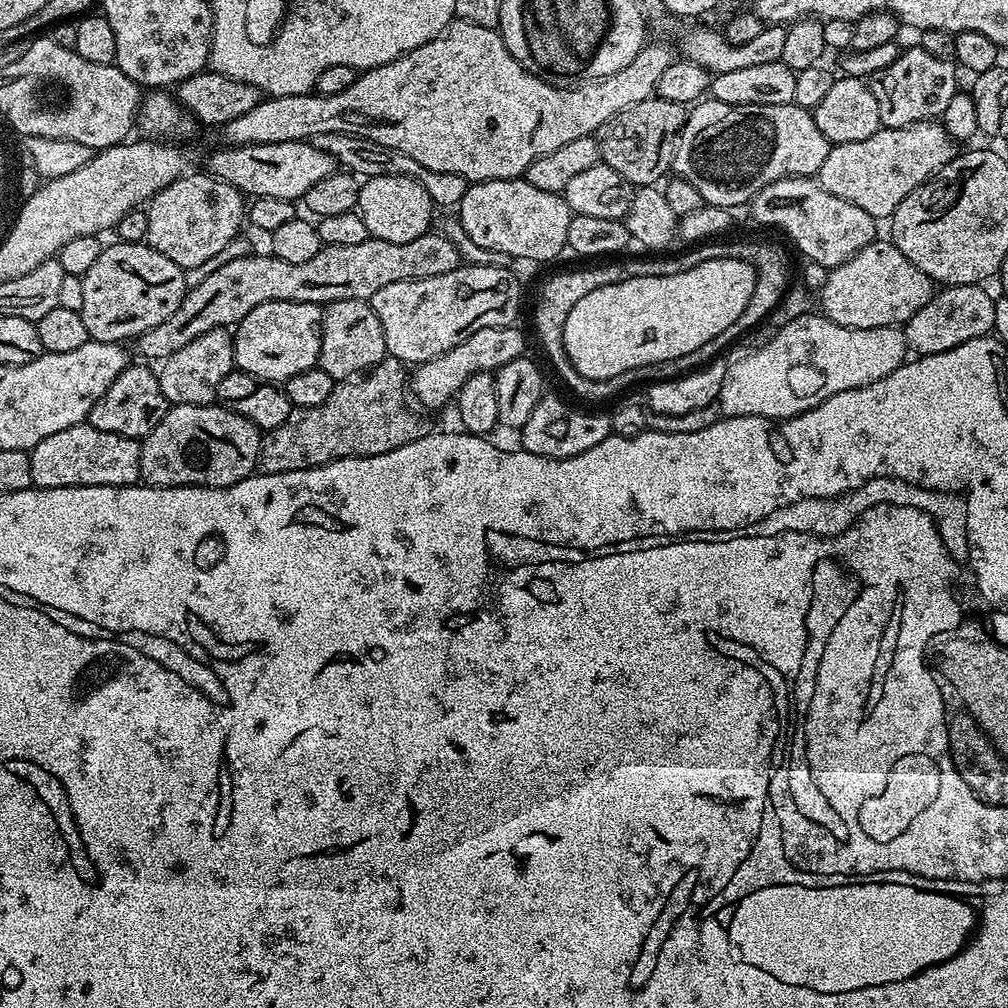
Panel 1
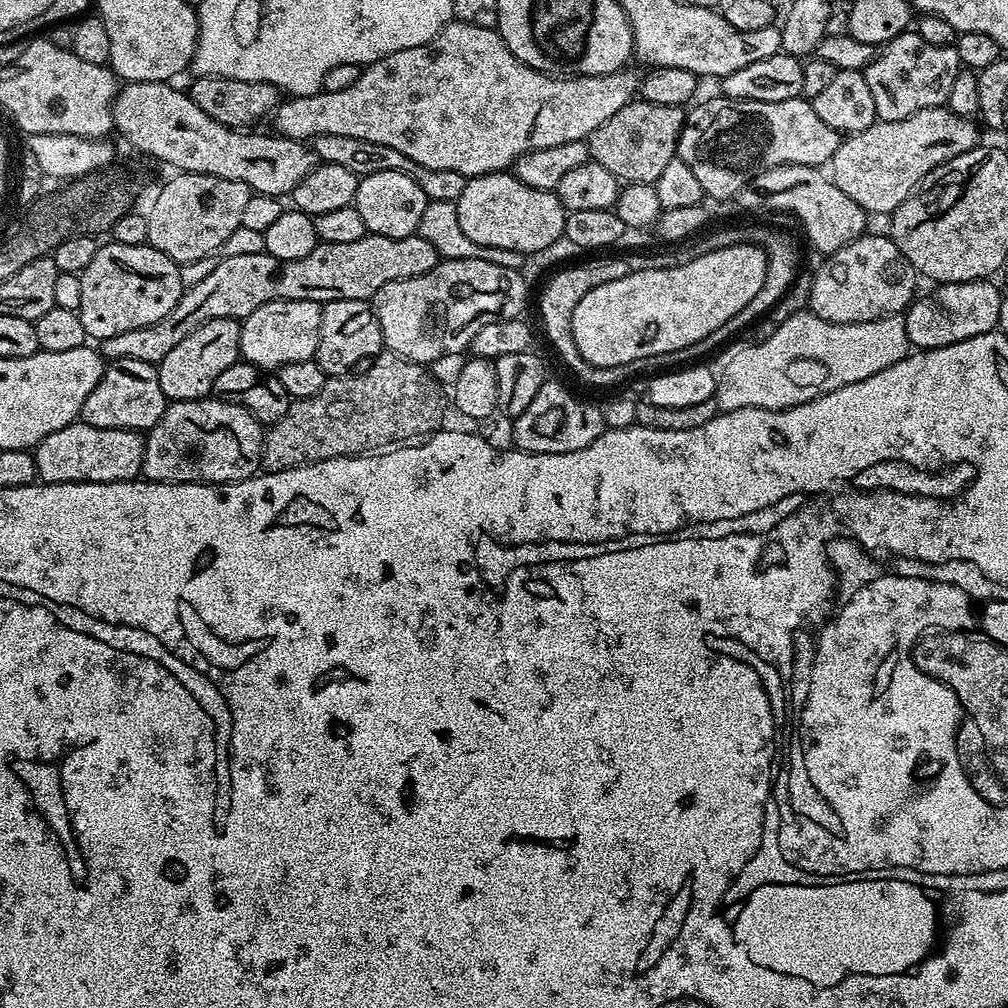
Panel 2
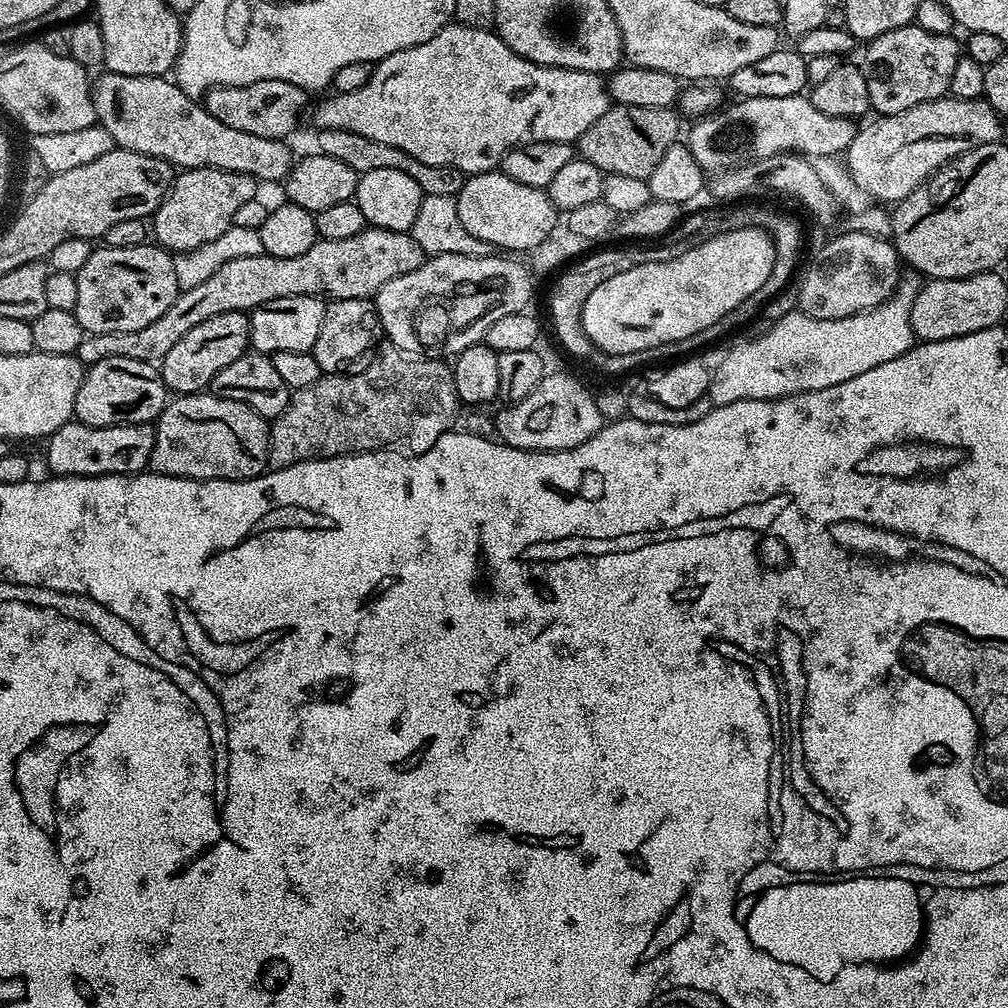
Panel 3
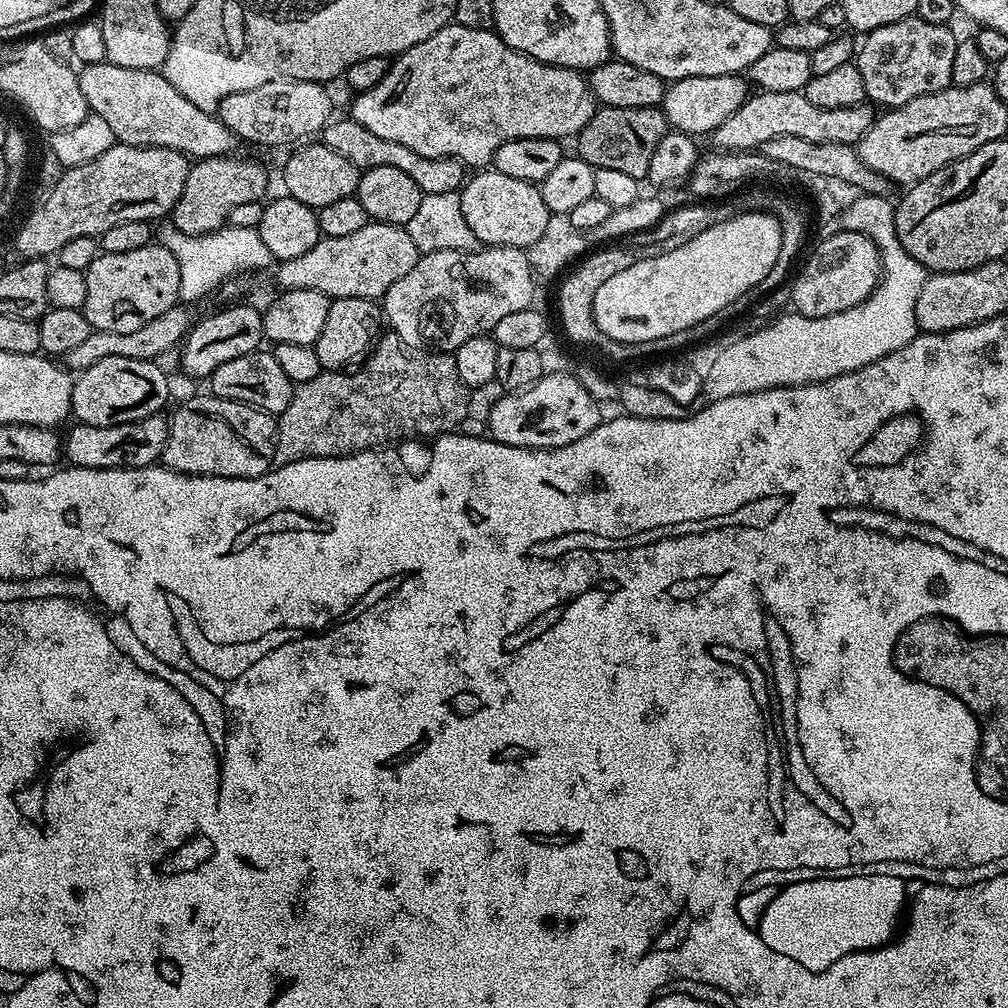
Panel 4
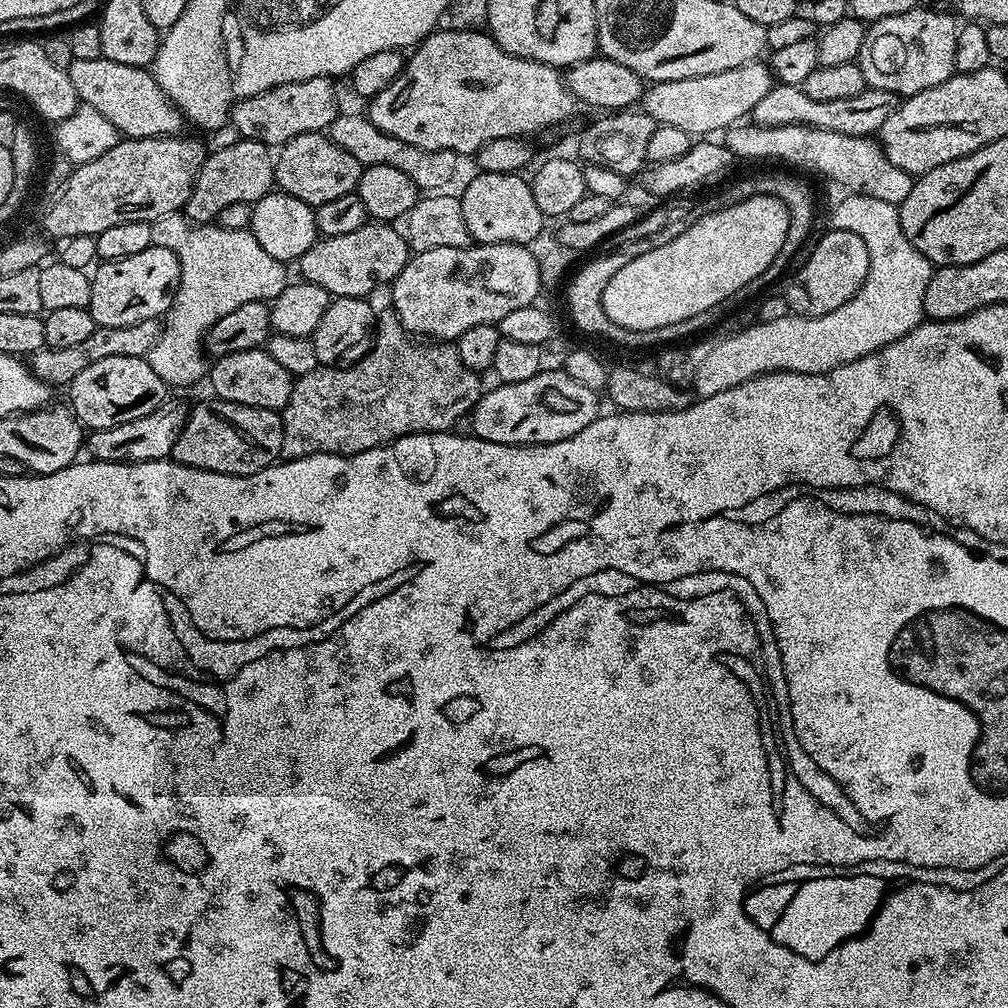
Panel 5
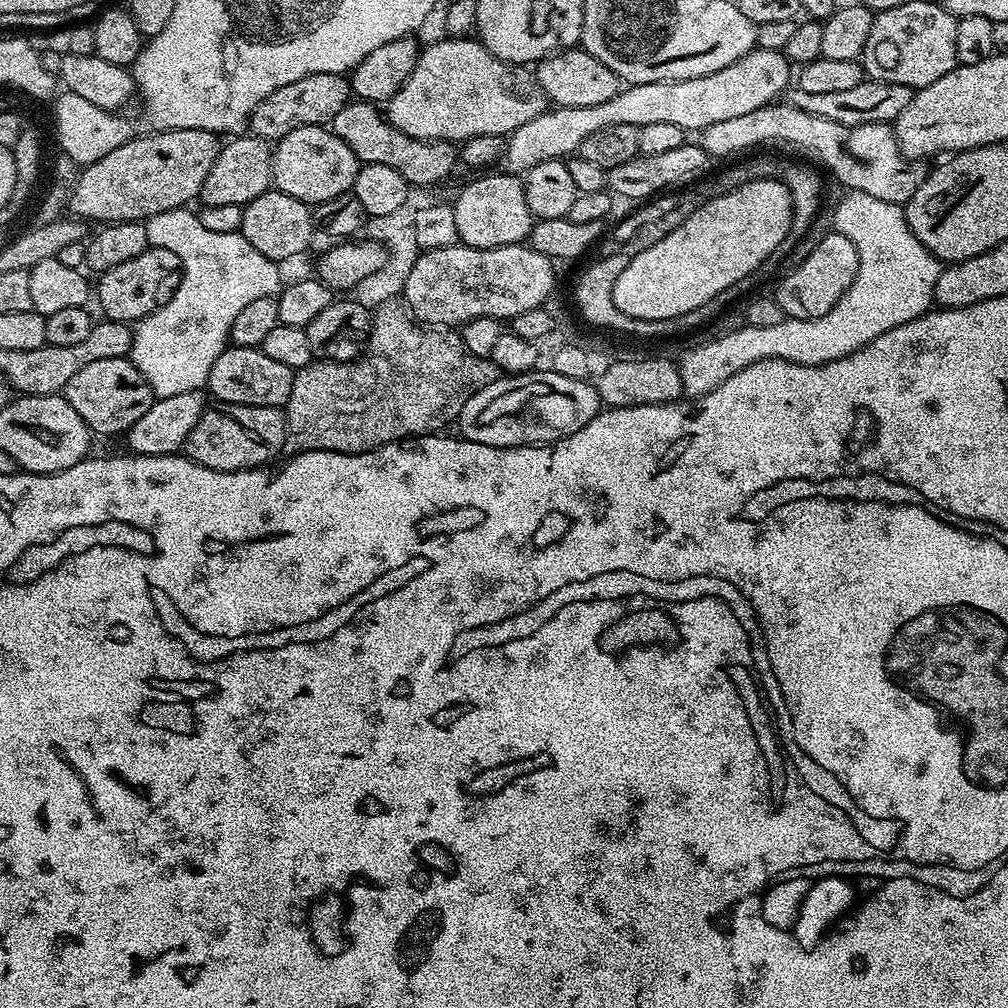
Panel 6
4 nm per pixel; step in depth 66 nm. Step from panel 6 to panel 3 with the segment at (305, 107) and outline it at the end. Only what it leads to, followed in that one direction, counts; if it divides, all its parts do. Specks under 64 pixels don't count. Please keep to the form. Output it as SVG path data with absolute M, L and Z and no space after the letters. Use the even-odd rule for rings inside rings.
M263 80L246 86L218 86L211 88L203 97L204 109L218 122L231 126L233 130L246 130L246 134L258 134L258 138L284 140L300 124L300 115L310 104L309 93L281 80Z

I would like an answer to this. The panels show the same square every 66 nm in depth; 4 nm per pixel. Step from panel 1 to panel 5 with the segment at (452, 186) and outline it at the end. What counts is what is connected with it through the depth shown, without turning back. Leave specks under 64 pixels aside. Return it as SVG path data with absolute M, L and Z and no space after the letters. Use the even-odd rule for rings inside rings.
M348 112L338 114L334 118L334 122L326 130L326 134L332 139L333 144L337 148L346 150L346 154L350 154L362 166L373 164L374 166L394 166L394 170L402 170L402 174L406 174L406 178L410 178L410 182L416 184L417 189L424 190L444 190L447 189L448 183L456 176L456 160L457 153L450 150L422 150L418 146L410 146L410 142L402 142L398 138L394 138L390 134L386 134L382 130L378 130L378 126L374 126L374 122L370 122L367 115L360 114L355 116L354 113Z

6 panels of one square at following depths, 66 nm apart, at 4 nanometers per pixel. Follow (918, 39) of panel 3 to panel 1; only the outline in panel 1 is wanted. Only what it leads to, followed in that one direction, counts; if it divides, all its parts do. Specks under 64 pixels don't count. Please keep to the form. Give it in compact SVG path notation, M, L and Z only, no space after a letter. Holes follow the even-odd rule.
M905 47L886 66L886 70L871 77L872 93L878 101L878 118L886 128L905 128L914 122L943 117L946 105L958 90L958 68L951 59L935 57L922 47Z

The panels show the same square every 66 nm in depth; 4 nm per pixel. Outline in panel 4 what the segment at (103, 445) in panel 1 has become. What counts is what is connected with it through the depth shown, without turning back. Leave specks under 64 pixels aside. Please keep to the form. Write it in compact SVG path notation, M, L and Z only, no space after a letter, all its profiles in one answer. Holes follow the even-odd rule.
M160 414L118 426L73 425L62 440L63 459L73 468L151 468L160 460L168 437L168 420Z

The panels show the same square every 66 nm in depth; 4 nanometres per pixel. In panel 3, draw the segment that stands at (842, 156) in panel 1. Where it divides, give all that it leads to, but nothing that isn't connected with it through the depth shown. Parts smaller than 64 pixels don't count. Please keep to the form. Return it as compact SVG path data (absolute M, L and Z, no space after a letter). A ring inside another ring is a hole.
M951 94L941 96L939 100L927 100L918 106L910 106L910 110L902 110L902 114L889 116L877 115L869 119L868 125L857 127L854 142L850 142L846 159L848 159L848 172L852 180L868 196L873 196L873 201L899 202L906 199L917 186L924 183L934 172L940 171L950 160L966 154L978 146L997 143L1001 139L1000 113L988 105L987 100L959 100Z

